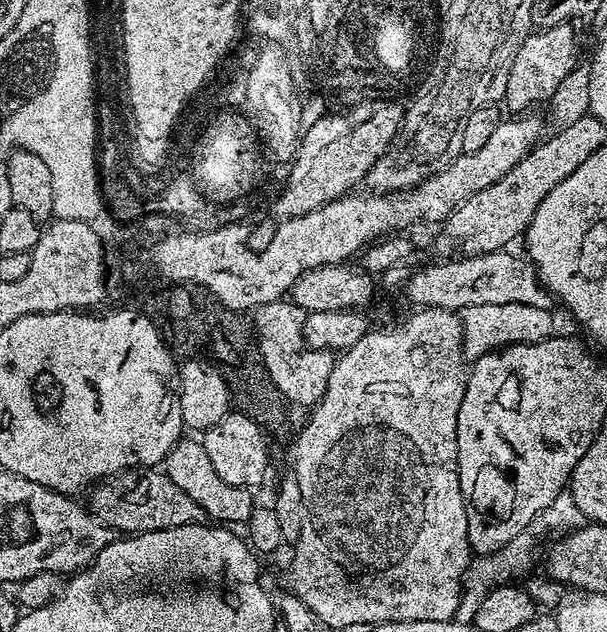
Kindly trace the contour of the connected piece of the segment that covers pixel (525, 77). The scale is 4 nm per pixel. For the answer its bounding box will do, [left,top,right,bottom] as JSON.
[502,24,580,114]

